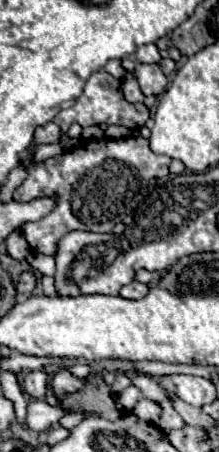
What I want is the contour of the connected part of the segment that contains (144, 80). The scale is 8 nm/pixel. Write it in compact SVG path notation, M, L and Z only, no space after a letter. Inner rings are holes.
M137 62L135 64L135 78L137 78L137 82L141 86L141 92L145 96L149 96L149 94L159 96L167 86L167 78L161 72L159 64L141 64L141 62Z

